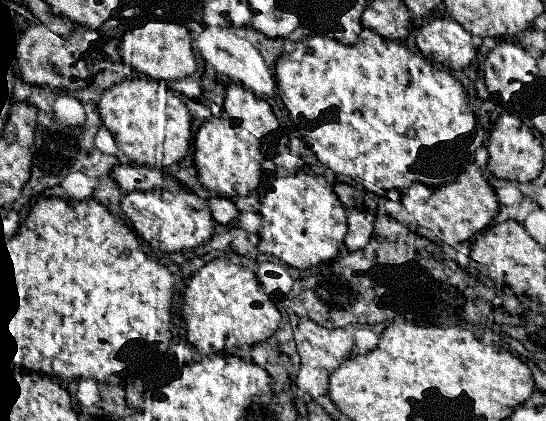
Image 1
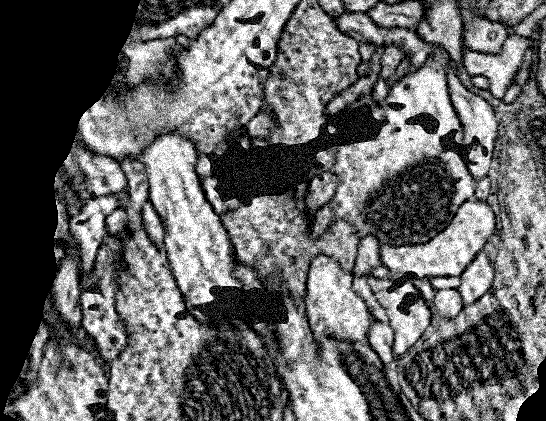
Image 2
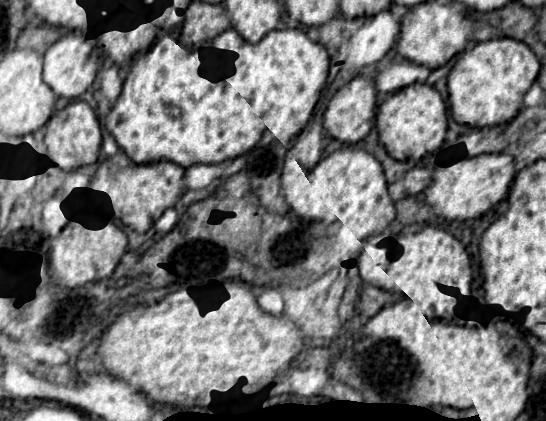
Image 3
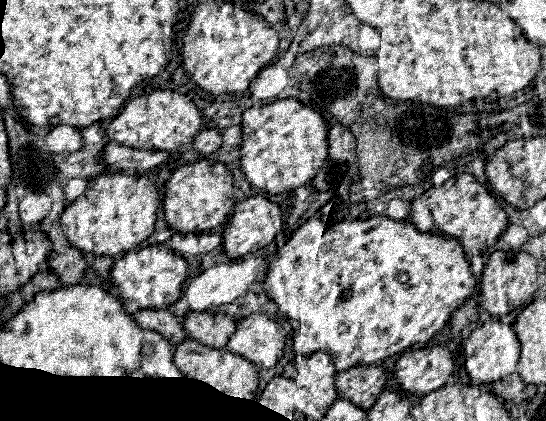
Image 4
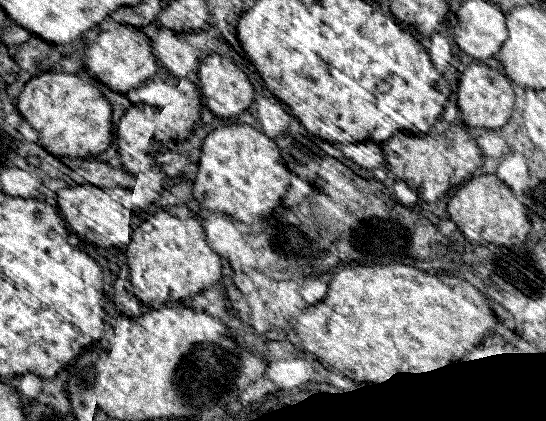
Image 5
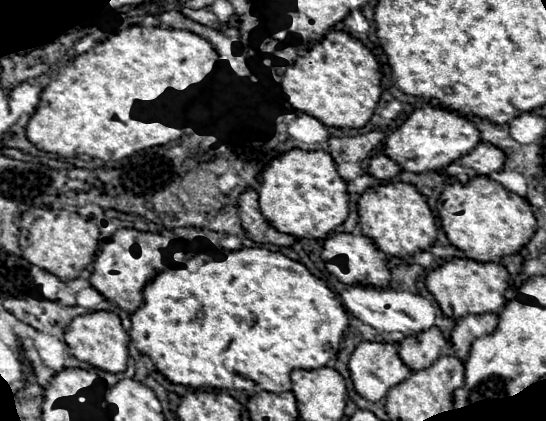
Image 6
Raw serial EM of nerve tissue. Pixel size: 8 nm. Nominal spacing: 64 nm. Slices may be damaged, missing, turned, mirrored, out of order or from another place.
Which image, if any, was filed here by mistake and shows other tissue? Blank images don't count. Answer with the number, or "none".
2

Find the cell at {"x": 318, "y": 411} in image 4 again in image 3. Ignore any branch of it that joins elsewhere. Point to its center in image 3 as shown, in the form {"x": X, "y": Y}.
{"x": 252, "y": 7}

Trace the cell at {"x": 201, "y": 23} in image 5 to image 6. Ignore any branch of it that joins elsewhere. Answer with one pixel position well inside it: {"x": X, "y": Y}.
{"x": 421, "y": 350}

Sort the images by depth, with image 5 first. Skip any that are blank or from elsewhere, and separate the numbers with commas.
5, 3, 4, 1, 6

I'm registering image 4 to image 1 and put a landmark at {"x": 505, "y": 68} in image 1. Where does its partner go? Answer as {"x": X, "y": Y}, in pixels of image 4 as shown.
{"x": 482, "y": 359}

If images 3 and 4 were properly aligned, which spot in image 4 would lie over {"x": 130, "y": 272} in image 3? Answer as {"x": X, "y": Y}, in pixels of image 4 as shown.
{"x": 491, "y": 136}

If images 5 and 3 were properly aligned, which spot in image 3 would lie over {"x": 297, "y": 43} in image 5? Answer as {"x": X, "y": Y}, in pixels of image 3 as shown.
{"x": 271, "y": 80}

